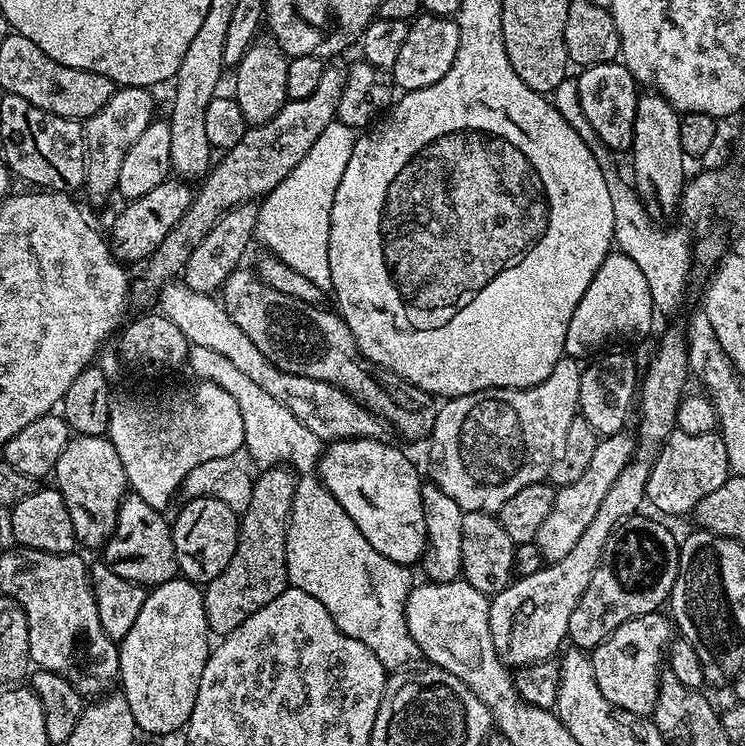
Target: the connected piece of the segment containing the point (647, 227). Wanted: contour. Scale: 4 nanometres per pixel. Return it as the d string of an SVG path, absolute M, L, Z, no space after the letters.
M566 78L556 87L555 92L551 93L550 99L555 104L556 109L580 131L580 137L591 144L592 153L606 178L606 186L610 190L610 202L614 205L614 234L612 239L615 247L626 258L633 259L638 265L638 270L646 277L646 286L650 286L650 298L652 307L657 313L676 312L680 308L680 303L684 300L684 291L688 288L688 275L694 269L694 252L680 236L667 236L659 228L657 221L649 212L644 209L644 203L640 201L635 187L631 183L624 184L620 177L620 172L616 169L613 153L609 148L596 138L590 122L586 120L586 114L582 112L582 102L578 102L578 86L575 79Z

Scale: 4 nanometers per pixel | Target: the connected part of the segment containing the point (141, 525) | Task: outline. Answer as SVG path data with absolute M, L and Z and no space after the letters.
M134 494L125 495L118 510L116 529L112 531L112 536L105 542L102 549L103 563L107 564L110 570L114 570L114 574L118 574L118 578L126 578L130 583L141 586L155 586L177 579L180 567L176 561L176 551L172 541L172 525L167 519L164 521L164 515L165 513L161 509L146 506L146 502L142 502L142 498L138 498Z

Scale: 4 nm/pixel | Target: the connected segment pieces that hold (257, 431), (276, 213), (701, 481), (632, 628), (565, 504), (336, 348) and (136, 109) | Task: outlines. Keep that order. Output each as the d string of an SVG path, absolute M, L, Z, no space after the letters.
M189 347L186 364L187 367L192 367L197 381L209 380L222 386L222 390L226 390L226 394L230 394L230 398L238 402L238 410L242 410L244 423L244 448L254 463L260 464L261 469L287 466L300 475L292 499L292 513L286 538L289 585L298 590L306 590L306 594L318 598L318 602L326 606L330 618L334 618L334 626L338 626L342 634L358 638L358 642L362 642L378 658L378 662L382 662L385 670L407 669L420 656L420 647L408 632L404 613L404 604L414 587L414 579L412 580L411 574L408 573L411 571L405 565L378 554L378 550L374 550L374 546L370 546L370 542L362 538L362 530L352 524L350 514L346 514L346 510L338 506L334 494L326 490L317 475L322 442L316 437L314 430L306 430L306 426L302 426L302 422L298 422L298 418L294 418L294 414L290 414L290 410L282 402L278 402L278 398L266 394L262 386L246 378L242 370L238 370L229 359L217 354L215 350Z
M332 120L330 126L326 126L326 130L318 134L318 139L315 140L314 146L310 146L306 158L302 158L302 162L298 162L298 166L290 170L285 180L278 182L278 186L274 186L269 196L259 201L260 213L256 223L255 239L261 240L268 247L265 249L271 255L286 262L290 270L298 270L298 274L310 278L314 286L325 290L331 289L332 286L328 251L330 250L330 214L334 206L334 194L338 194L338 182L342 182L342 173L346 171L346 166L350 162L350 154L354 154L357 139L357 129L346 126L341 120Z
M679 430L670 433L664 441L662 450L650 470L650 478L646 482L646 500L649 505L653 504L660 512L668 516L684 516L695 513L698 502L706 498L706 494L714 494L722 482L728 480L728 459L726 458L726 446L724 440L716 432L710 434L686 434Z
M663 611L642 614L630 622L622 622L618 630L610 633L604 643L590 652L594 682L598 682L602 698L609 700L613 708L621 713L641 718L651 717L656 708L662 665L673 639L673 621Z
M623 431L603 437L596 445L594 458L590 458L590 466L586 474L582 474L578 482L570 482L570 486L557 491L554 510L550 510L546 522L542 522L542 527L538 530L534 541L540 553L544 555L545 561L566 558L566 554L570 554L570 549L577 544L578 538L582 538L586 526L590 526L594 514L598 514L598 506L602 506L602 498L606 498L610 486L614 486L614 480L618 478L618 474L622 474L622 470L636 453L636 440L628 435L627 431Z
M241 266L230 274L222 289L222 303L230 318L234 318L234 322L242 330L242 334L246 334L246 338L250 338L250 342L254 342L254 346L262 350L264 357L275 368L306 378L318 378L322 382L338 386L343 392L354 397L363 408L379 416L391 431L393 428L394 431L401 432L408 440L431 437L438 411L438 404L432 393L414 386L388 368L370 363L360 353L360 348L354 342L354 334L350 334L346 322L335 311L327 312L320 304L307 304L298 298L290 298L290 294L282 294L269 284L263 284L255 271L247 272L246 268Z
M117 87L116 93L90 119L83 121L84 126L84 188L92 196L104 196L107 192L117 191L118 174L126 152L138 141L142 132L153 122L157 115L153 93L146 88Z

